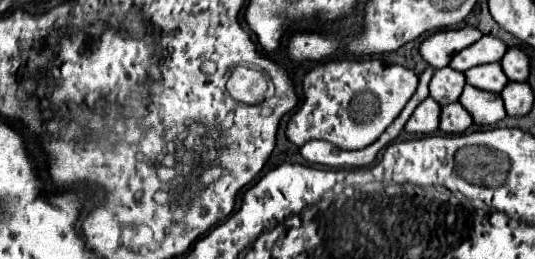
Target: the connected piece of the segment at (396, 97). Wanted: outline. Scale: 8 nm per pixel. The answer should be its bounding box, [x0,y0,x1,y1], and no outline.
[286,58,418,150]

